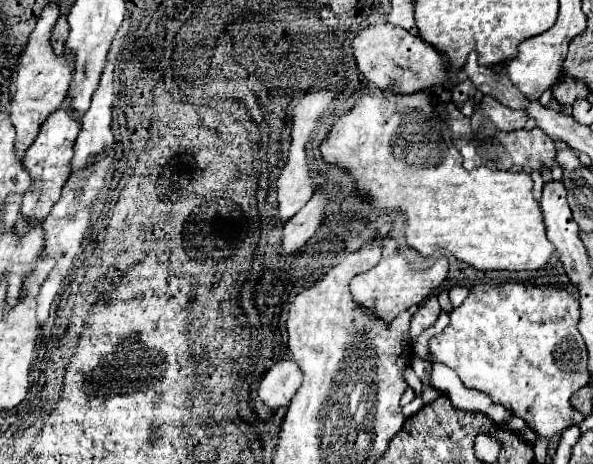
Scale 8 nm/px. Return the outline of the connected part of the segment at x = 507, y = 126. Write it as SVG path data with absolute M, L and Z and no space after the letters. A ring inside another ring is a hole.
M487 95L485 101L477 103L473 109L473 115L471 115L473 133L477 133L479 127L485 125L485 121L495 125L503 133L517 131L517 129L525 127L527 109L511 109L511 107L499 103L497 99L493 99L491 95Z

